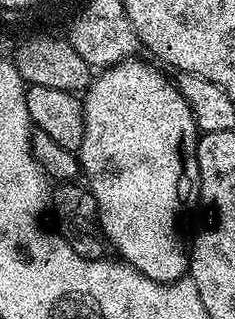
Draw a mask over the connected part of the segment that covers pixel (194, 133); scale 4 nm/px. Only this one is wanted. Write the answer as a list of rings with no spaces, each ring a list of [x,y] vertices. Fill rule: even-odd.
[[[133,57],[130,59],[122,59],[118,63],[113,63],[110,67],[105,67],[99,72],[100,75],[89,82],[86,90],[82,95],[84,105],[84,136],[78,148],[78,158],[82,170],[83,178],[86,180],[86,186],[91,191],[94,201],[96,202],[95,214],[100,215],[99,230],[104,230],[103,238],[112,242],[112,247],[117,256],[123,262],[128,263],[134,269],[138,269],[138,273],[142,273],[146,277],[150,277],[159,283],[172,283],[175,279],[185,278],[186,272],[190,267],[190,255],[186,250],[186,243],[180,240],[180,231],[176,228],[176,218],[180,215],[184,203],[193,202],[194,196],[198,191],[200,182],[200,174],[198,173],[198,161],[196,160],[196,140],[198,138],[198,128],[196,126],[196,118],[192,115],[190,105],[186,101],[186,97],[182,97],[179,86],[175,82],[172,83],[159,71],[161,68],[155,62],[147,63],[141,57]]]

